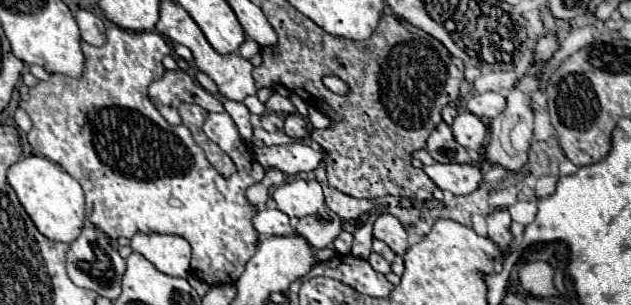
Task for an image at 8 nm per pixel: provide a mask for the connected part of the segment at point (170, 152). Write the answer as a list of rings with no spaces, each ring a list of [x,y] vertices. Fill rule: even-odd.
[[[110,27],[110,29],[106,31],[106,43],[104,43],[102,47],[94,47],[94,45],[88,45],[88,43],[82,41],[81,49],[82,53],[84,53],[84,57],[86,57],[86,61],[84,61],[84,71],[82,71],[82,77],[80,77],[80,79],[54,73],[54,75],[50,75],[48,81],[40,81],[34,89],[30,89],[26,101],[20,99],[18,107],[24,109],[24,111],[30,115],[30,119],[32,119],[32,129],[30,129],[28,135],[26,135],[28,143],[32,145],[32,149],[34,149],[36,153],[40,153],[40,155],[44,155],[46,159],[58,163],[66,173],[70,173],[70,175],[82,185],[82,189],[84,189],[84,193],[86,193],[86,215],[88,215],[88,221],[90,221],[98,231],[102,231],[102,233],[108,235],[110,239],[118,239],[118,237],[132,239],[136,233],[172,233],[172,235],[180,235],[180,237],[184,237],[184,239],[190,243],[190,247],[192,247],[190,269],[192,269],[192,273],[194,273],[198,279],[202,279],[202,281],[208,283],[208,285],[234,283],[234,281],[242,275],[242,269],[244,269],[246,261],[254,255],[254,249],[256,249],[256,245],[258,245],[258,233],[256,233],[256,229],[252,227],[252,219],[254,219],[254,215],[256,215],[258,209],[252,207],[252,205],[246,201],[246,195],[244,195],[244,193],[246,193],[246,189],[248,189],[250,185],[262,181],[262,179],[264,179],[264,173],[266,173],[266,171],[258,165],[258,161],[254,161],[254,155],[252,155],[250,147],[240,139],[234,121],[230,119],[228,113],[208,113],[206,119],[204,119],[204,133],[206,133],[214,143],[218,143],[218,145],[230,155],[230,159],[236,163],[236,169],[238,169],[238,171],[236,171],[232,177],[226,179],[226,177],[222,177],[222,175],[208,163],[208,159],[204,157],[202,149],[194,143],[192,133],[190,133],[184,125],[172,127],[172,125],[154,109],[154,105],[152,105],[150,99],[146,97],[146,87],[148,87],[152,81],[156,81],[158,77],[162,77],[164,71],[166,71],[164,65],[162,65],[162,57],[168,55],[168,53],[172,53],[172,47],[162,39],[162,35],[158,35],[158,33],[146,33],[146,31],[144,31],[144,33],[134,33],[134,31],[124,31],[124,29],[118,29],[118,27]],[[184,157],[188,157],[188,167],[182,167]]]

